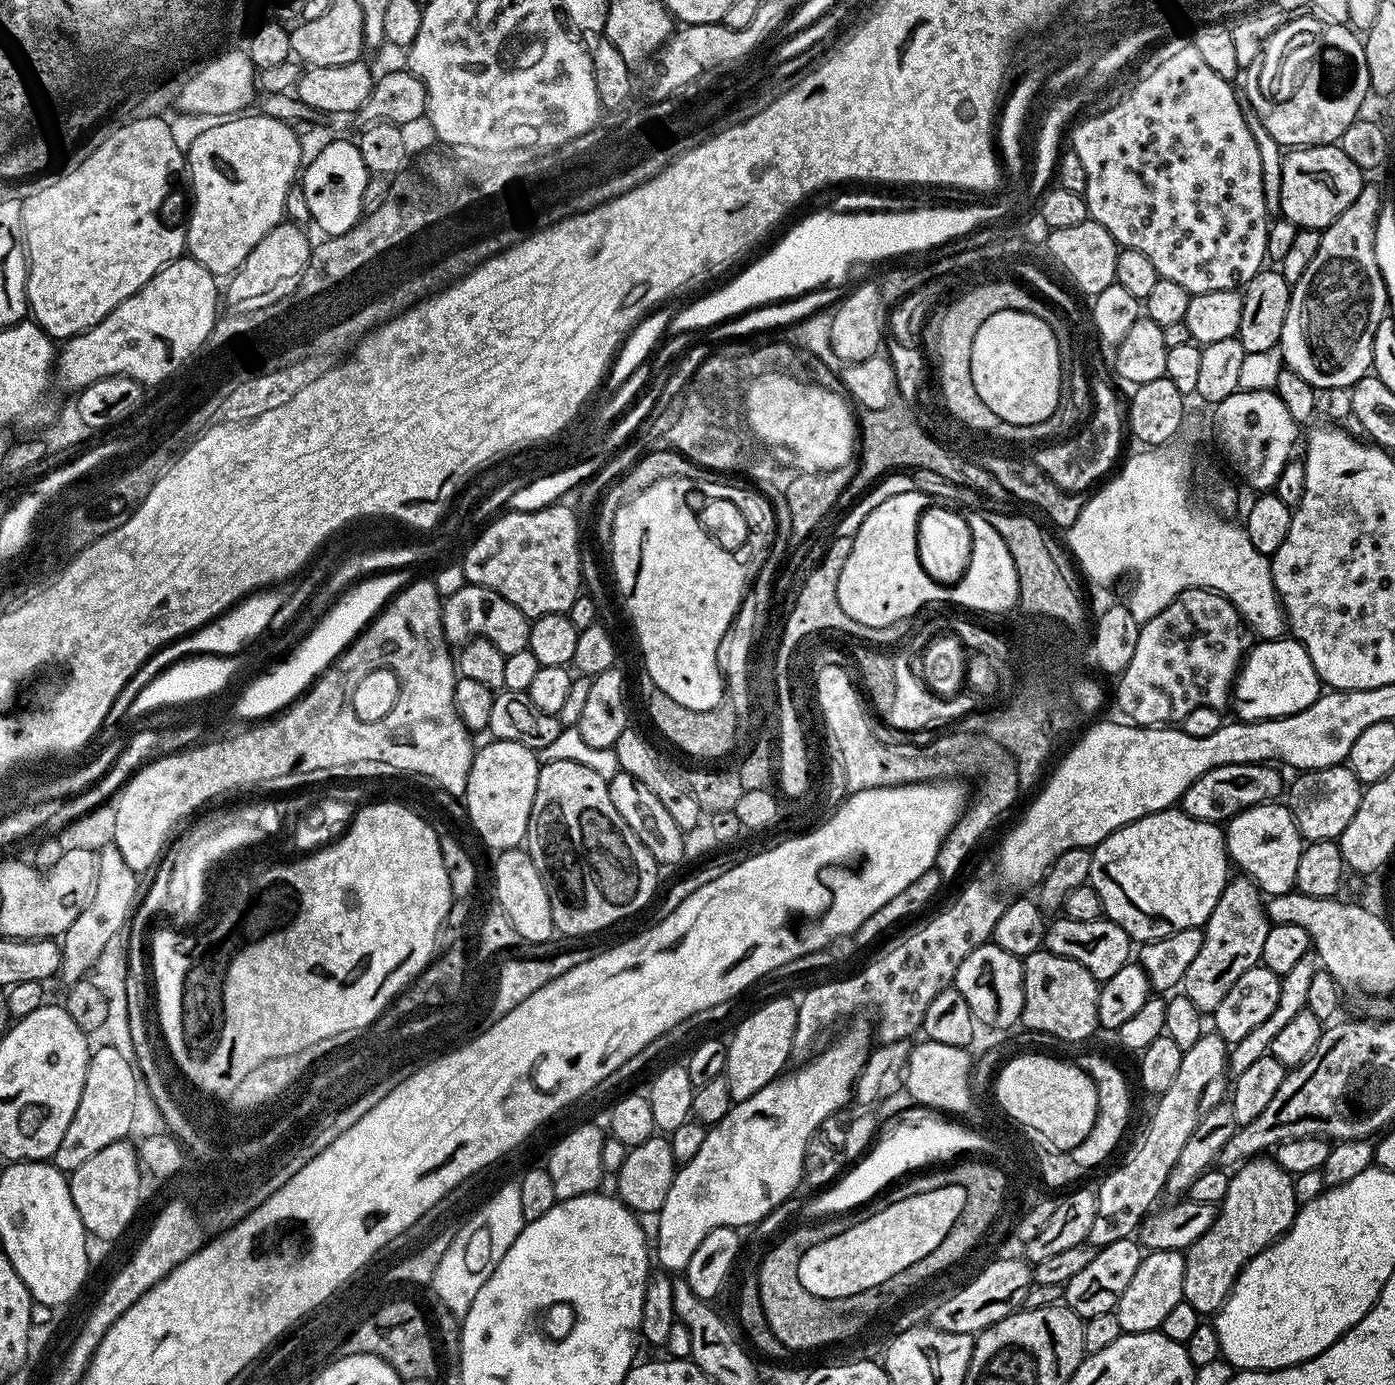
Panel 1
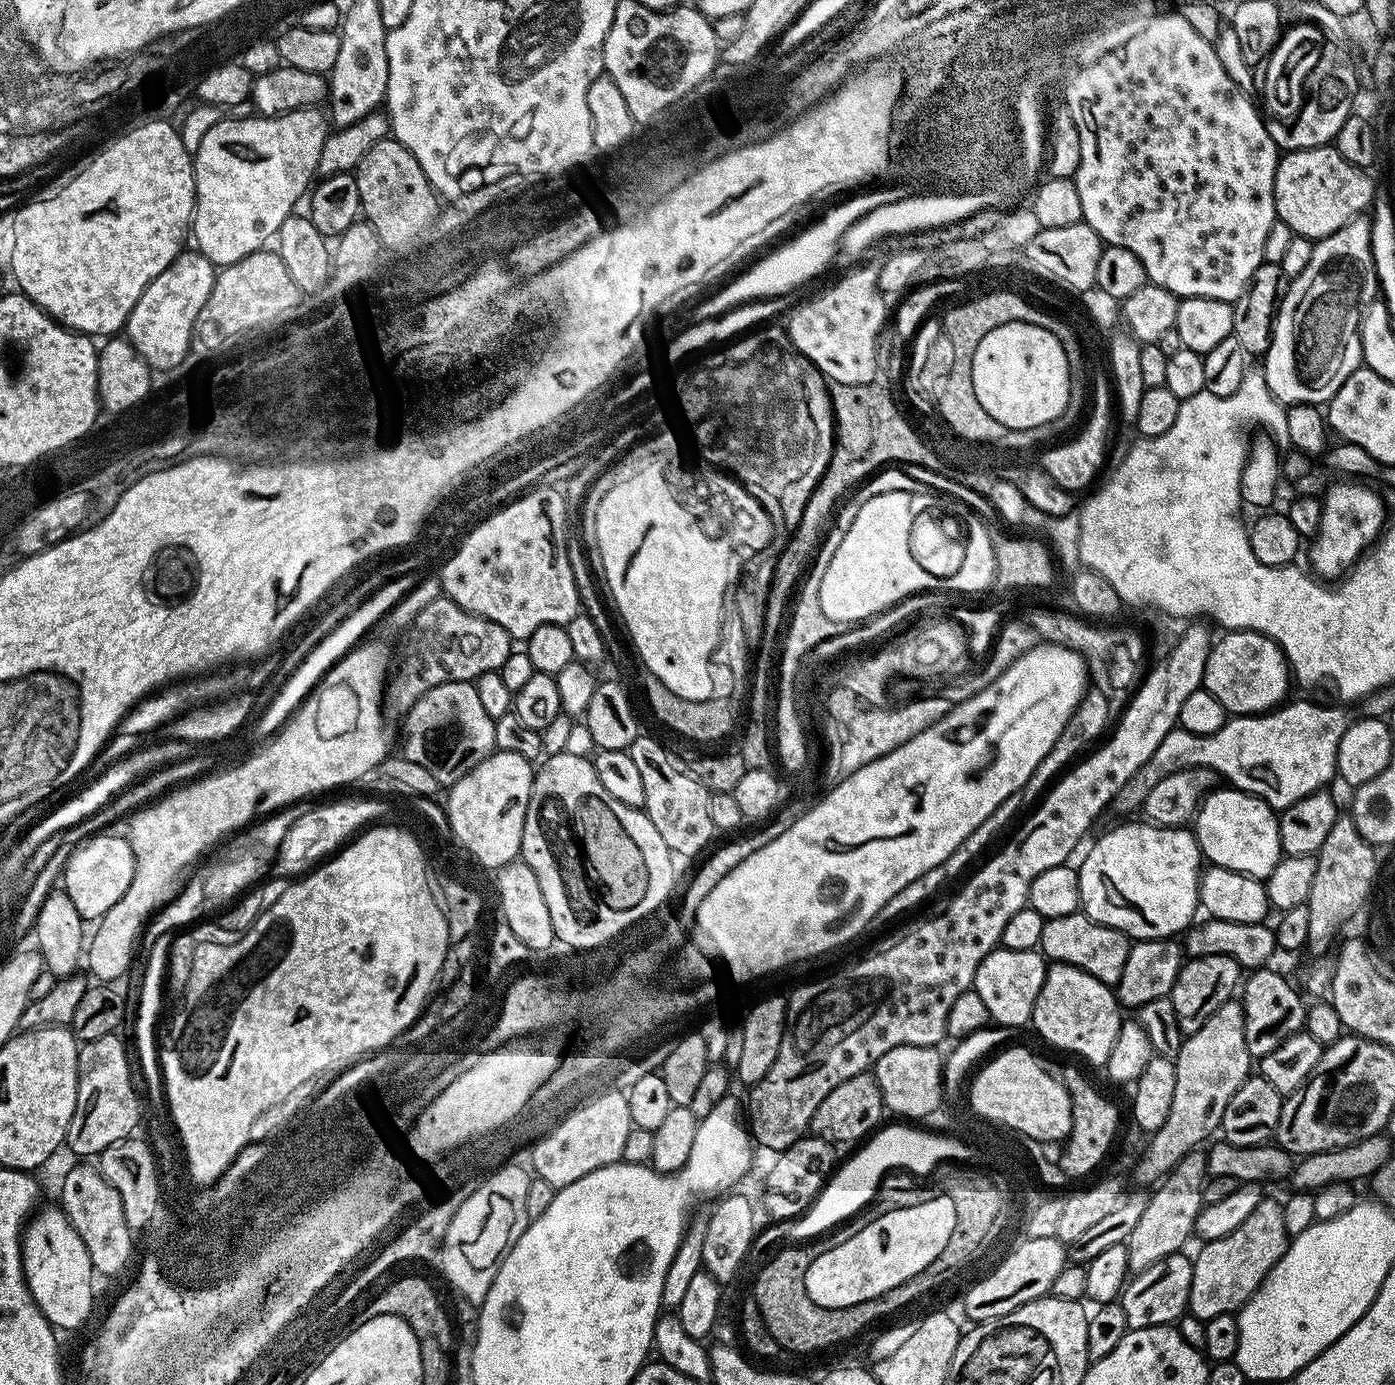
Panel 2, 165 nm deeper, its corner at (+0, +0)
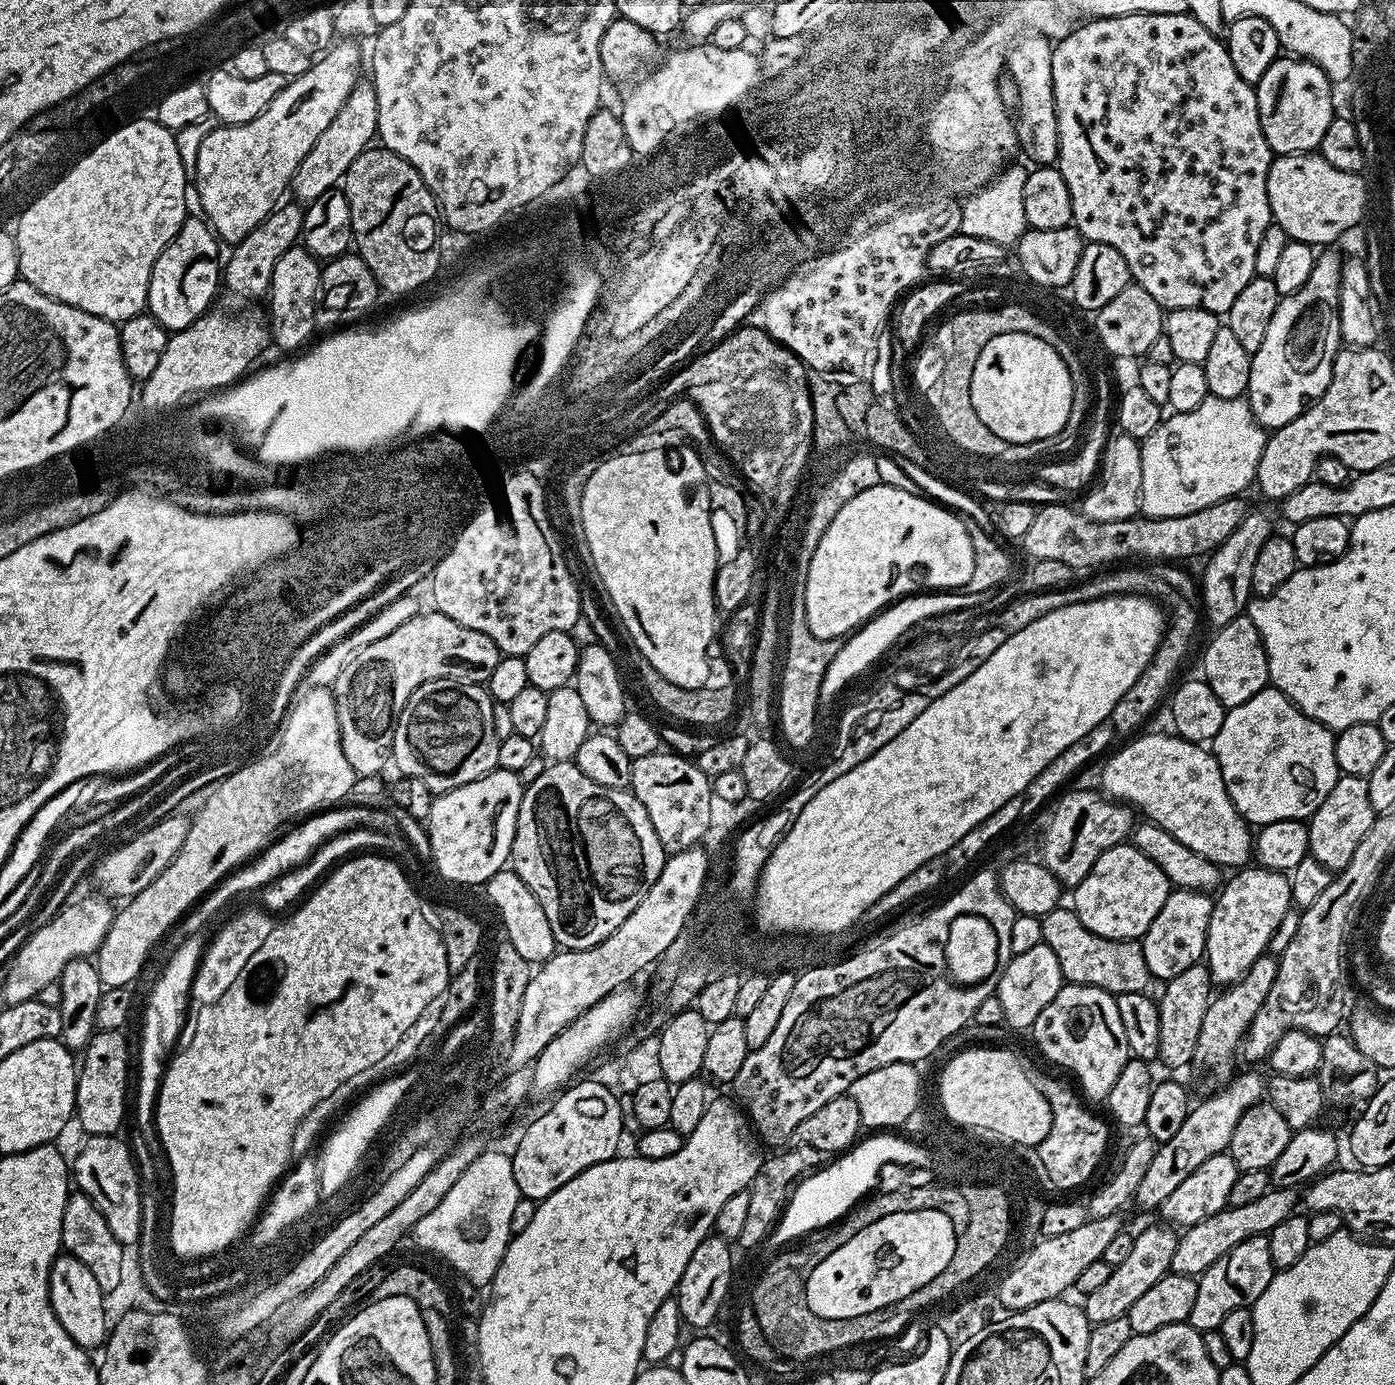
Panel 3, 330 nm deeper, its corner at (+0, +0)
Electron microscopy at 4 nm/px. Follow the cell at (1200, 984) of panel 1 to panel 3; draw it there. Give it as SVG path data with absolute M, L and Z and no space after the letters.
M1201 962L1190 966L1190 970L1182 970L1182 974L1167 981L1163 988L1164 993L1158 996L1160 1005L1158 1014L1159 1059L1165 1060L1172 1068L1184 1068L1188 1063L1191 1065L1196 1058L1202 1018L1206 1018L1206 1010L1214 995L1212 972L1208 969L1207 963Z

